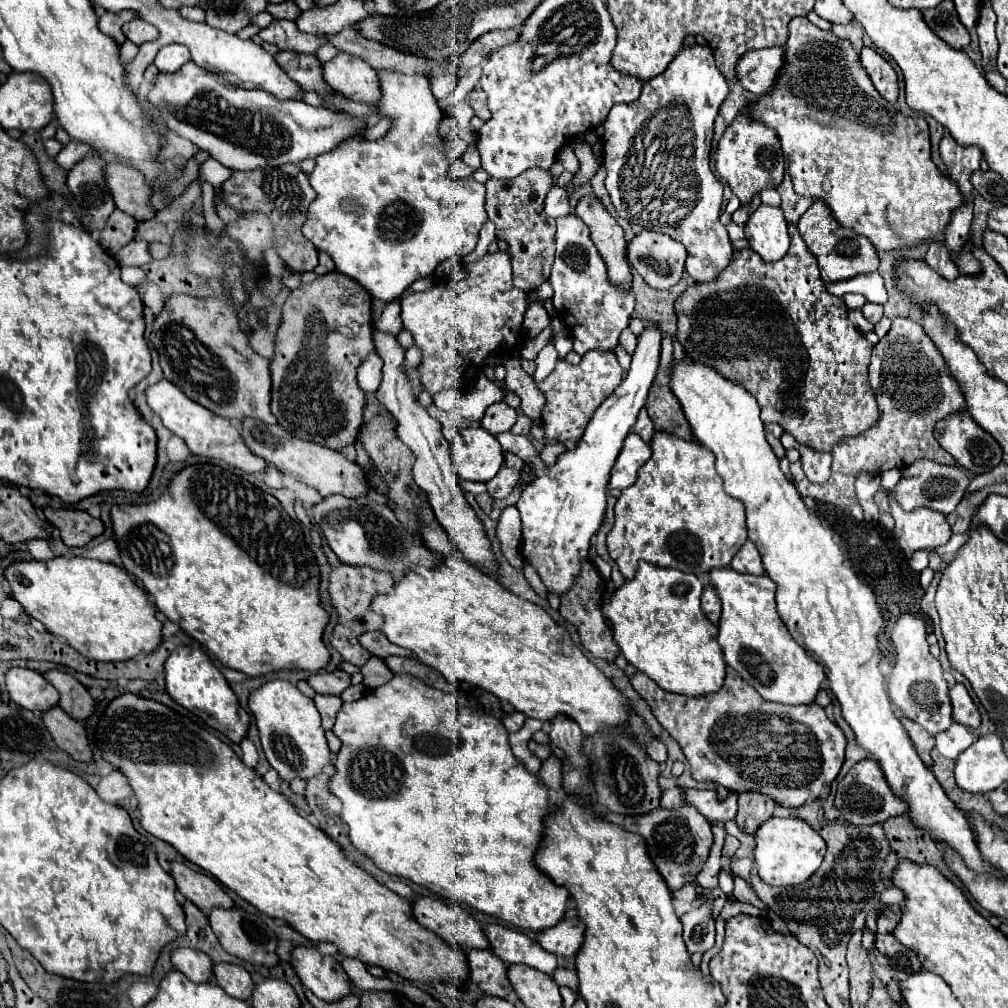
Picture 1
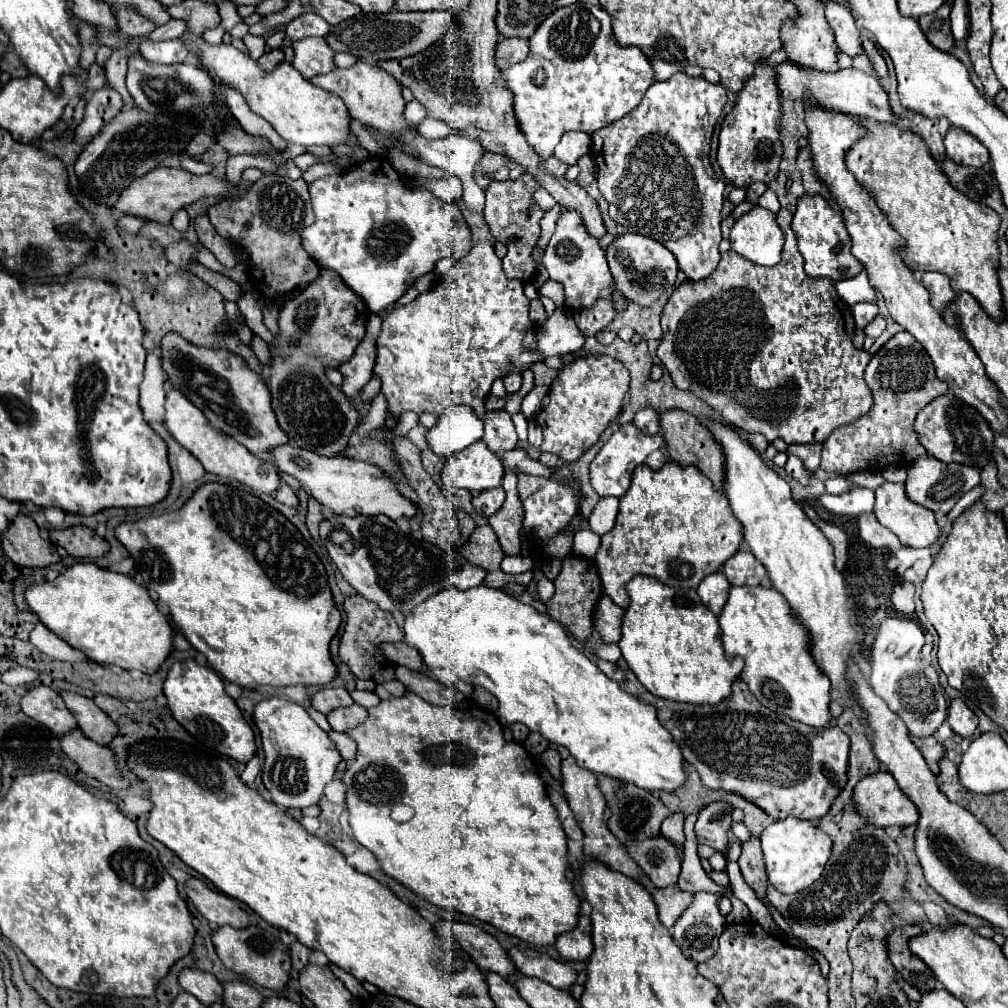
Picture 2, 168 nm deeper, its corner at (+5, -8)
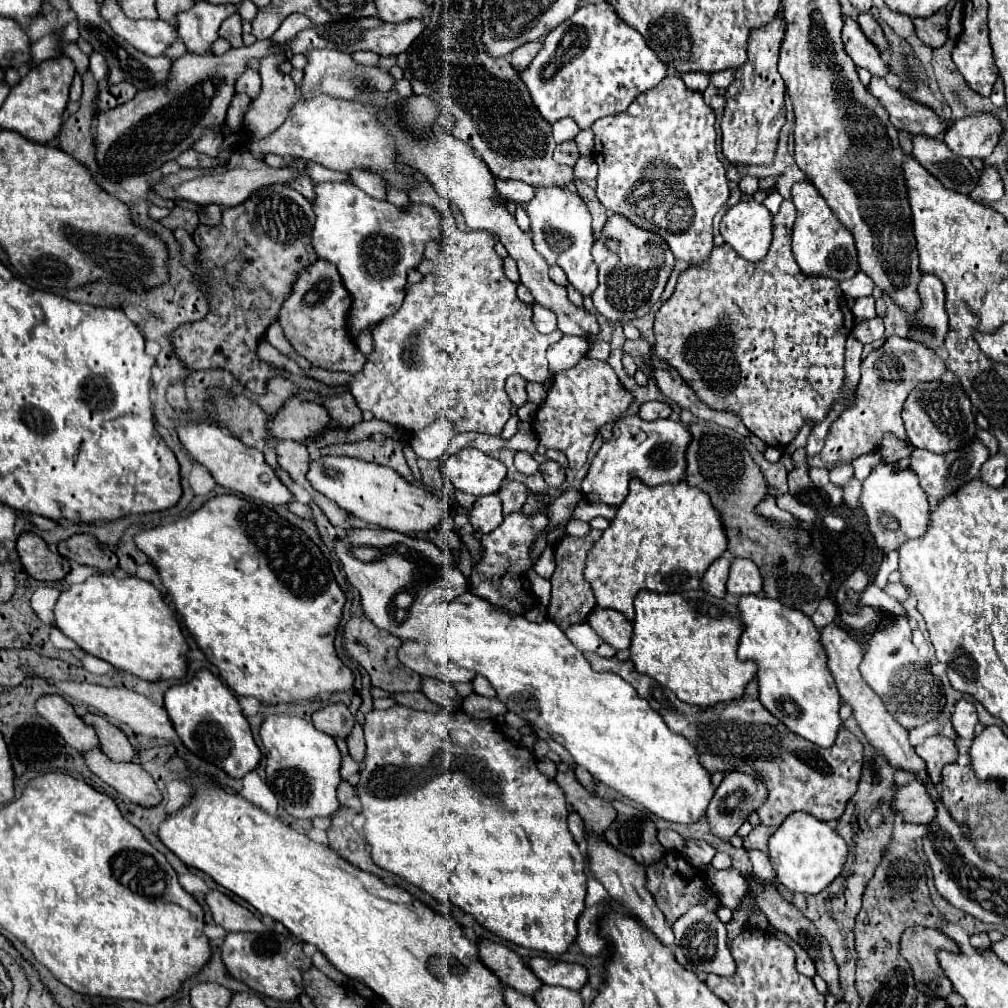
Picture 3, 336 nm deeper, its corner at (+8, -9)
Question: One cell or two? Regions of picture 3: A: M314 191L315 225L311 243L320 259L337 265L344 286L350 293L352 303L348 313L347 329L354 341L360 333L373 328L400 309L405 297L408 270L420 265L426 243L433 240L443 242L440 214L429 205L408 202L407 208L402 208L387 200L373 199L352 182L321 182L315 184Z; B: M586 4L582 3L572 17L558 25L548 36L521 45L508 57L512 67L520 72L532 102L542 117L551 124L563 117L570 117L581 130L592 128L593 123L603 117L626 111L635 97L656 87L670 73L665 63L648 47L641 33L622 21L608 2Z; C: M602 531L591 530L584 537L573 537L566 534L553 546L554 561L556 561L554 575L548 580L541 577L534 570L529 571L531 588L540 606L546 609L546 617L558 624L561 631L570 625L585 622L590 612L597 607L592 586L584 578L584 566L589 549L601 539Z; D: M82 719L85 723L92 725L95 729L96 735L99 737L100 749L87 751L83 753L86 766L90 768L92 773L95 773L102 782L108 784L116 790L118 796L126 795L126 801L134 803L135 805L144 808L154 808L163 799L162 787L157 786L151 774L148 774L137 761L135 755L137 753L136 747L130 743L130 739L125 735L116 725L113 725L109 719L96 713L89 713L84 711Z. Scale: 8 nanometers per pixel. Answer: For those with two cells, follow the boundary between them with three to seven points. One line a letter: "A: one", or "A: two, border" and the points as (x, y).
A: one
B: two, border (541, 40), (541, 48), (528, 66), (520, 72)
C: two, border (550, 580), (550, 597), (546, 608)
D: two, border (99, 749), (116, 762), (134, 761)

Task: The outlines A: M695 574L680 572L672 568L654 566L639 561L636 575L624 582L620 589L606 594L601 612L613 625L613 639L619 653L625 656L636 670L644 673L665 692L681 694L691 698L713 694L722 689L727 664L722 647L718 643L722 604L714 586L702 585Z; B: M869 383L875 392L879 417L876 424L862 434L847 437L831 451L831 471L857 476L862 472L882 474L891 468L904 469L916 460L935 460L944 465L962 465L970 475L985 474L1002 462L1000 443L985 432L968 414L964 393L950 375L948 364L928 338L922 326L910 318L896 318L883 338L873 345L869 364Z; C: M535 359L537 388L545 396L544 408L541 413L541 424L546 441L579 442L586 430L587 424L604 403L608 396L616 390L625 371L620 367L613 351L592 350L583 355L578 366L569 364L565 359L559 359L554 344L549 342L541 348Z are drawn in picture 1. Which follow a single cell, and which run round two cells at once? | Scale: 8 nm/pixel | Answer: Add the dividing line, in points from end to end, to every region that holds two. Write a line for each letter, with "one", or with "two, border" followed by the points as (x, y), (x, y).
A: two, border (704, 586), (700, 597), (701, 610), (716, 624)
B: two, border (967, 411), (946, 415), (934, 425), (935, 440), (952, 456), (956, 463)
C: two, border (559, 359), (546, 376), (537, 380)

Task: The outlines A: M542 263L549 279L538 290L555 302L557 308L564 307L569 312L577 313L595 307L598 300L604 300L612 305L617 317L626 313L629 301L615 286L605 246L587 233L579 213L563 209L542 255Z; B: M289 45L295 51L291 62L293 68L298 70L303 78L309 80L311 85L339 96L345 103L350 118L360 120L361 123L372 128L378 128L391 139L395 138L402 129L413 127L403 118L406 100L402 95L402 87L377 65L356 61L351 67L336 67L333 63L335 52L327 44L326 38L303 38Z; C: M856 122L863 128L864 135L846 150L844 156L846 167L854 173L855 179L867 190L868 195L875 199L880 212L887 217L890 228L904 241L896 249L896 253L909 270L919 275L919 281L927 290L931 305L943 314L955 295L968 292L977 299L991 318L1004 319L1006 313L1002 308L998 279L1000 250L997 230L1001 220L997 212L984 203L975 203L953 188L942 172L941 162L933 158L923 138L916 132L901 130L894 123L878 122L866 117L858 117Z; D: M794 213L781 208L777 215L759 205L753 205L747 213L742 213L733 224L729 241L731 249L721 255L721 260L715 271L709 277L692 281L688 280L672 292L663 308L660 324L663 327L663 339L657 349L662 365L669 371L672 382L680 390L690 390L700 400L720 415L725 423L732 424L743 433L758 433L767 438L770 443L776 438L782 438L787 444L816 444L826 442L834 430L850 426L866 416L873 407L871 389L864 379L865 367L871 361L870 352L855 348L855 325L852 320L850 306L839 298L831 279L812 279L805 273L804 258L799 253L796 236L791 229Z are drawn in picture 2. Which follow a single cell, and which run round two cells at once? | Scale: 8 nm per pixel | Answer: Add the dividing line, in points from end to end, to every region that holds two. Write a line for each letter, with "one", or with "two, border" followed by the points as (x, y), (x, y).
A: two, border (549, 279), (558, 281), (562, 285), (564, 306)
B: two, border (335, 66), (326, 73), (317, 74), (308, 79)
C: two, border (918, 274), (925, 270), (940, 271), (949, 279), (950, 286), (956, 294)
D: two, border (776, 215), (776, 223), (783, 235), (781, 257), (777, 263), (759, 265), (731, 249)

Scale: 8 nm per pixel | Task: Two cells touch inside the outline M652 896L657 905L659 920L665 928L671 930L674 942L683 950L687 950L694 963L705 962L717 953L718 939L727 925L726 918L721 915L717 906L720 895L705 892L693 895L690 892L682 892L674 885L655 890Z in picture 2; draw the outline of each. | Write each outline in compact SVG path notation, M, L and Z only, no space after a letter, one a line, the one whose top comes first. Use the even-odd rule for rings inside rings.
M676 885L655 890L652 893L653 900L658 909L658 918L665 928L672 930L677 919L694 902L694 895L690 892L682 892Z
M698 892L694 894L694 902L683 912L683 915L675 922L671 933L673 940L683 950L687 950L687 954L694 963L705 962L717 953L718 939L723 931L725 931L725 917L721 915L717 906L720 895Z

